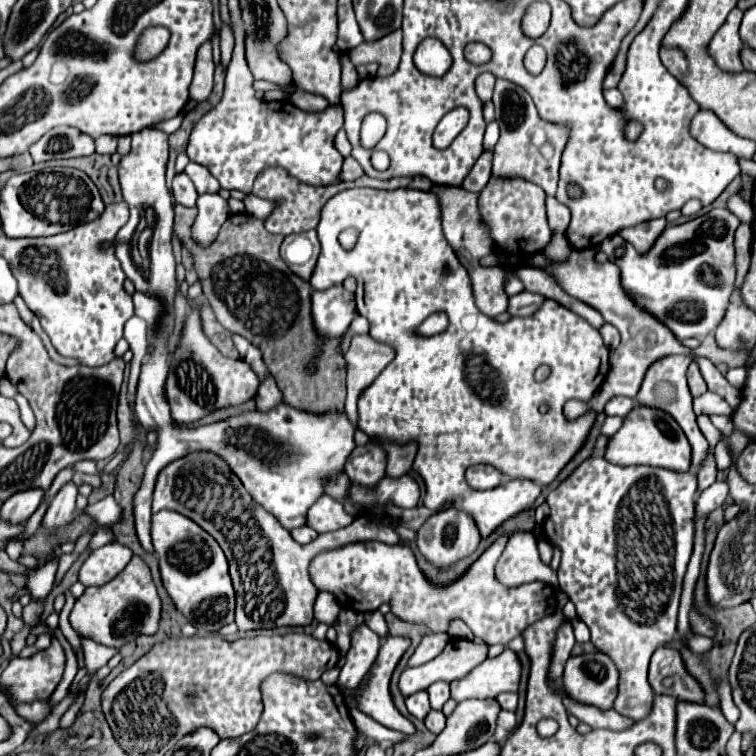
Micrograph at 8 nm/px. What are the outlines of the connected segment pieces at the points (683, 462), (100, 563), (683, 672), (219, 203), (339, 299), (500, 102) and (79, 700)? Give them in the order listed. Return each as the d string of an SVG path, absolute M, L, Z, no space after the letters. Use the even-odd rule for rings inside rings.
M635 406L633 412L629 412L629 416L625 418L621 430L611 436L607 452L605 452L605 460L617 466L645 464L645 466L669 468L673 472L689 472L691 448L689 448L687 436L683 434L679 424L667 412Z
M117 542L105 544L87 556L79 570L79 582L85 586L103 586L113 580L131 560L133 552Z
M661 646L651 656L649 684L655 694L667 694L681 702L705 702L705 690L685 668L679 650Z
M201 194L197 198L197 208L199 214L191 228L191 236L197 244L209 246L213 240L217 240L221 224L229 216L229 206L227 200L223 200L219 194Z
M343 286L313 291L311 310L315 314L313 328L323 340L341 336L358 315L354 294L347 292Z
M485 72L477 78L475 88L477 96L481 102L491 102L493 94L493 104L495 104L495 120L501 128L499 142L493 150L493 178L505 178L505 180L527 180L537 186L541 186L547 194L555 194L557 180L559 180L559 162L561 162L561 152L565 146L565 136L567 132L559 128L557 124L549 124L539 118L535 104L531 102L531 96L517 84L509 80L497 80L495 92L493 92L495 76Z
M81 692L76 698L75 702L71 705L71 707L63 715L63 717L60 720L61 729L67 729L73 724L77 716L77 713L80 711L83 705L84 698L85 698L85 692Z

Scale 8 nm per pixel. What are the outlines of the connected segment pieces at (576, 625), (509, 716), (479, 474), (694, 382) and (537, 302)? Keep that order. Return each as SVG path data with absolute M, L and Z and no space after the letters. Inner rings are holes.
M575 618L571 622L571 626L573 626L573 634L575 634L577 642L589 642L589 628L579 618Z
M501 710L499 714L499 720L497 720L497 732L495 732L495 740L497 742L505 742L507 736L517 728L517 718L515 718L515 712L507 712L507 710Z
M477 464L477 466L467 468L465 478L467 478L467 484L471 488L487 490L487 488L497 488L501 484L501 480L503 480L503 474L499 470L495 470L493 466Z
M695 362L689 364L689 370L687 370L687 380L689 380L689 388L691 388L691 394L697 398L701 394L707 392L707 386L705 386L705 380L701 378L699 374L699 368Z
M525 290L525 292L509 298L509 314L511 316L531 316L533 312L537 312L543 306L545 300L547 300L545 296Z

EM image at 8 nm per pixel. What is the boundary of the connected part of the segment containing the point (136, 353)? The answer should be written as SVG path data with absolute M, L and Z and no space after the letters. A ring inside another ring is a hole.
M133 316L127 324L125 324L125 338L131 346L133 352L133 360L131 360L131 374L129 374L129 394L135 396L137 392L137 380L139 380L139 372L141 372L141 362L145 358L145 332L147 332L147 324L145 320Z

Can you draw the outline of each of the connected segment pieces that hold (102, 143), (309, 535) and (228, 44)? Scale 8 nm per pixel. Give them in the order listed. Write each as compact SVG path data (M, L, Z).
M103 135L95 140L95 149L100 154L113 154L116 152L117 138L116 136Z
M301 526L301 528L293 528L293 530L291 530L291 536L293 536L293 540L297 540L299 544L307 544L307 542L311 542L311 540L317 538L317 532L315 532L313 528L309 528L309 526Z
M221 24L221 60L225 66L231 60L231 52L233 52L233 34L225 24Z

